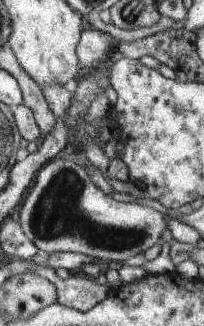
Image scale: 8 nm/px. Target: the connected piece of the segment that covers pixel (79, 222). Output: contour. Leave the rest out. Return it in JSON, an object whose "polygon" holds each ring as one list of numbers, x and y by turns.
{"polygon":[[55,159,48,163,36,176,35,185,23,202,21,212,22,230,25,235,45,253,75,252,93,256,97,261,109,262,114,266,117,262,125,262,129,258,147,252,157,244,158,238,167,229,167,217,164,211,154,204,142,200,120,198,114,200,91,180,85,168,71,160]]}

